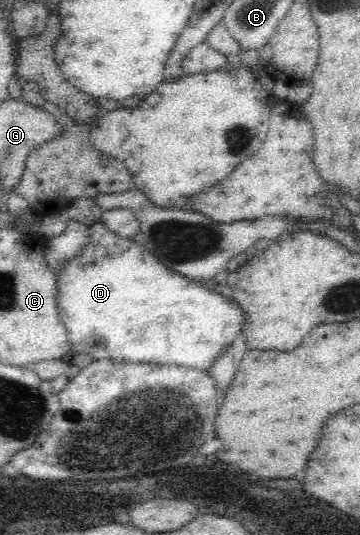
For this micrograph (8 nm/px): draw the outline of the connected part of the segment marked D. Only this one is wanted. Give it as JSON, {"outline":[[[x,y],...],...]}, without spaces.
{"outline":[[[103,222],[88,228],[90,238],[84,250],[56,275],[59,317],[67,328],[73,353],[91,355],[94,360],[177,364],[209,373],[213,362],[237,337],[242,337],[245,319],[239,304],[214,288],[165,267],[143,243],[117,235]]]}

